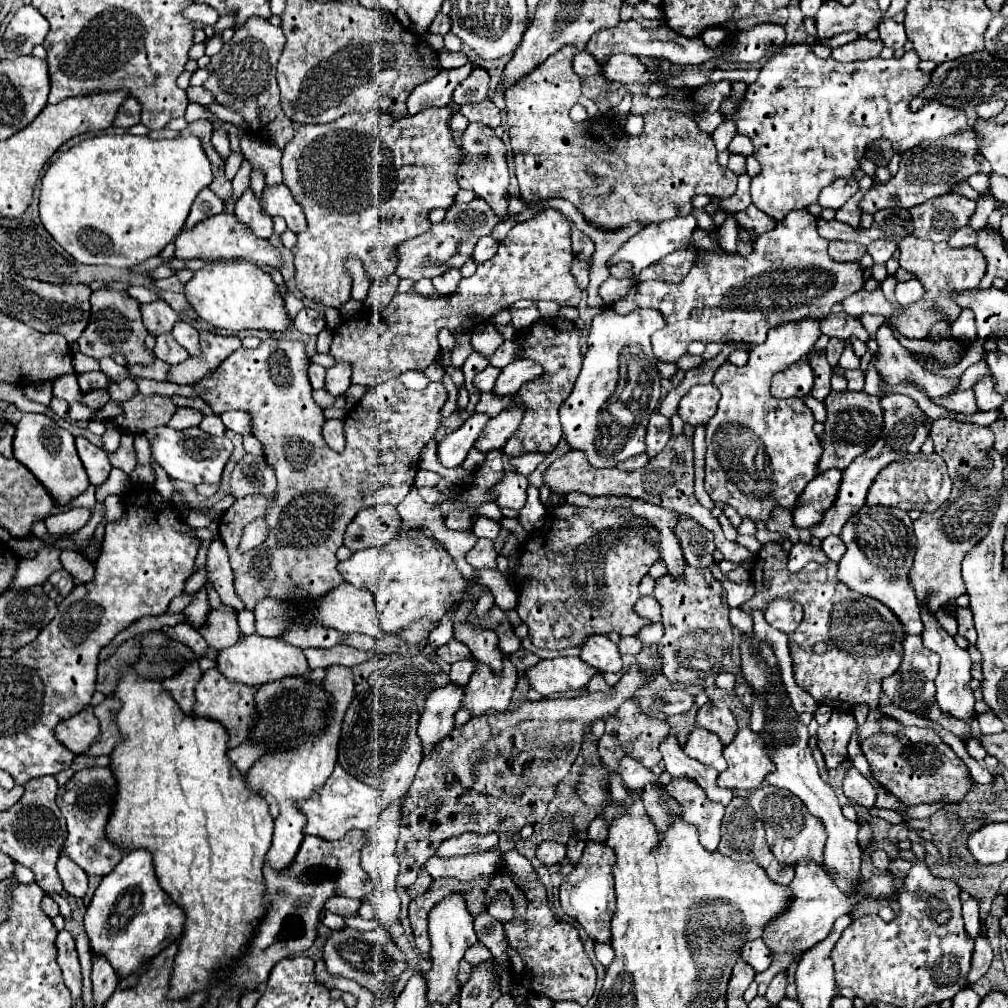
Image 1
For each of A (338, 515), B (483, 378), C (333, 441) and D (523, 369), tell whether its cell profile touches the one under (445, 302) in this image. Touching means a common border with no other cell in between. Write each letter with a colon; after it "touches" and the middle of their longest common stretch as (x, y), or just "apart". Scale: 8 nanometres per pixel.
A: touches (383, 381)
B: apart
C: apart
D: apart

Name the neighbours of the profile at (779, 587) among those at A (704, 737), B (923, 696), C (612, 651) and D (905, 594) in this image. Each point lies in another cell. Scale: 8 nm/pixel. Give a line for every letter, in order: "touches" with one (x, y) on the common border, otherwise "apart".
A: apart
B: touches (898, 667)
C: apart
D: touches (871, 597)

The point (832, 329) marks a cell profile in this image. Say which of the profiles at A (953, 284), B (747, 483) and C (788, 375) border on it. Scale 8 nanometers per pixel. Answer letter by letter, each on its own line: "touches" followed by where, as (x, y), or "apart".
A: touches (849, 314)
B: touches (818, 327)
C: apart

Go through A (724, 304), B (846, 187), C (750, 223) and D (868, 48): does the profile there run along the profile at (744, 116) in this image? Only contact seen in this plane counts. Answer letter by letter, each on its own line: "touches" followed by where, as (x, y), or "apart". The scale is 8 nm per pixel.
A: touches (791, 211)
B: touches (831, 183)
C: touches (764, 212)
D: touches (853, 60)

